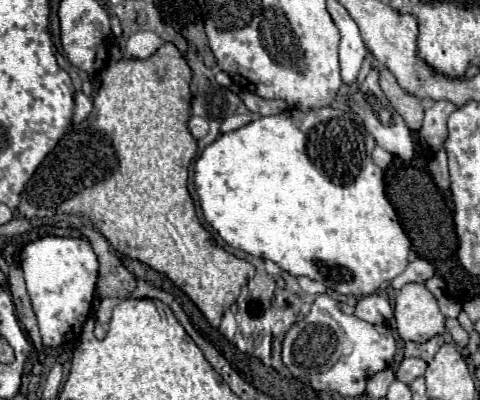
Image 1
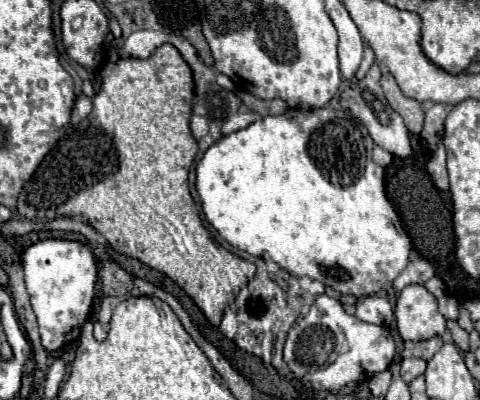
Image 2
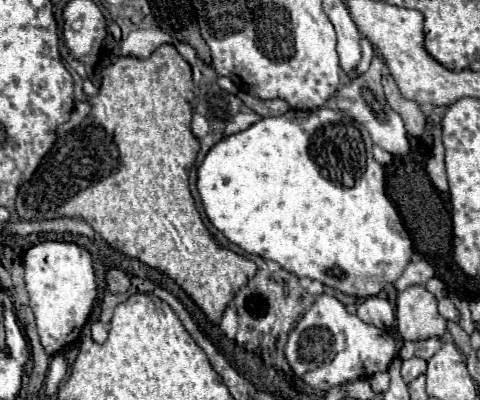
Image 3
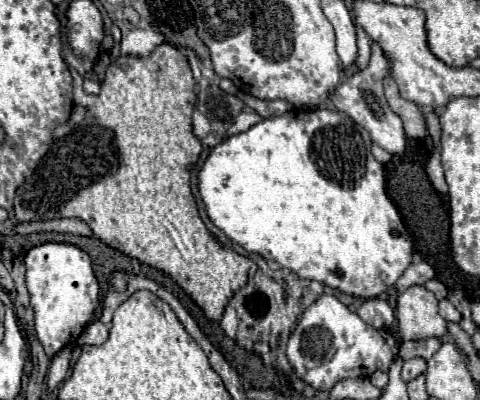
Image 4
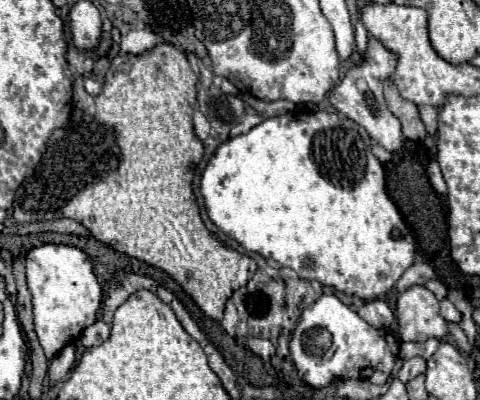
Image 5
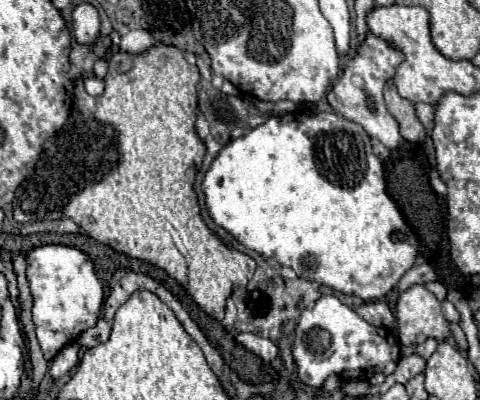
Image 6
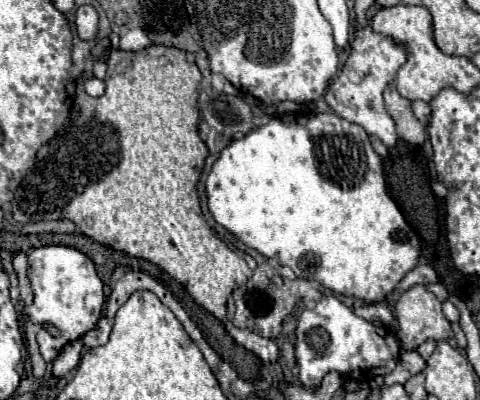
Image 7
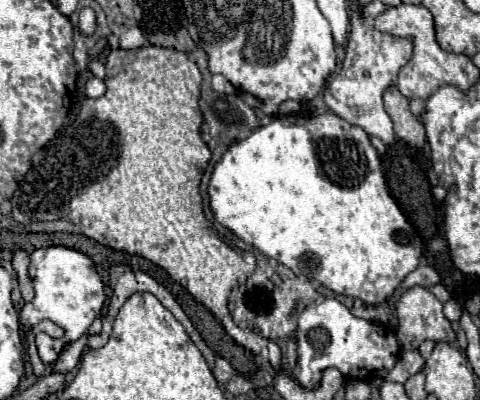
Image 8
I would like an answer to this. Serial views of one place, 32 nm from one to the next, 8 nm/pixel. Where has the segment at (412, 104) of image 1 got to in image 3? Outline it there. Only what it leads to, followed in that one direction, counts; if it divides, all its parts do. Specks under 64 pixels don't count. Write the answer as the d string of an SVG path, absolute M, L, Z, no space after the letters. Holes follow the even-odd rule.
M388 72L382 76L382 86L384 86L384 94L386 94L388 104L392 106L394 112L398 112L398 114L402 116L408 134L410 134L410 136L422 136L426 116L422 114L420 106L418 106L414 100L406 100L406 98L400 94L394 78L392 78Z

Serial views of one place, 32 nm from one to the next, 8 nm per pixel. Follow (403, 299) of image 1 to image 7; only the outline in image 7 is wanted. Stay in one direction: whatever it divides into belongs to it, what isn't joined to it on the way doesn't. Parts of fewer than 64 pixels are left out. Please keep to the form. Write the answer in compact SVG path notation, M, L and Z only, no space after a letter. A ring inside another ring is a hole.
M412 286L396 302L398 340L402 348L414 350L428 338L450 340L452 328L442 314L440 300L426 286Z

